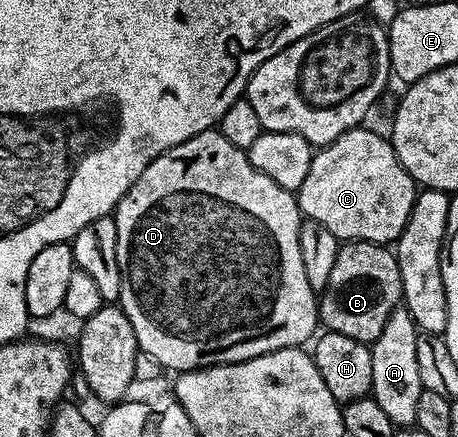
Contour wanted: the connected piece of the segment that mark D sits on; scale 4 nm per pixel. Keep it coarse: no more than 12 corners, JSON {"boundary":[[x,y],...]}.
{"boundary":[[220,129],[111,216],[166,371],[318,333],[296,193]]}

